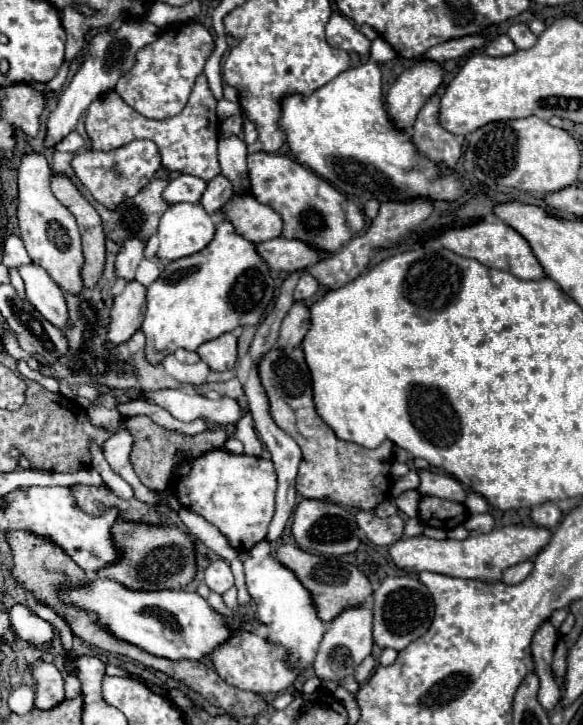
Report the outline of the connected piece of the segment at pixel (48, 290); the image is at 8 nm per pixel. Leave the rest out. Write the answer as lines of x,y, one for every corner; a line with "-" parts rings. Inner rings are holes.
35,263
21,265
19,275
25,281
27,301
55,327
67,329
67,303
61,287
47,275
47,271

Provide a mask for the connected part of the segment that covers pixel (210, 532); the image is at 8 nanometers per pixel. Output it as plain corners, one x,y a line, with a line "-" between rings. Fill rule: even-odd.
181,509
179,517
191,535
195,535
199,541
203,541
209,549
213,549
217,555
221,555
231,565
231,571
235,575
235,587
239,589
237,601
239,601
239,605
249,603
251,597
247,595
247,589
243,587
243,561
239,559
239,551
233,549
229,545
227,537
215,525
211,525
207,519
203,519
201,515
197,515
189,509

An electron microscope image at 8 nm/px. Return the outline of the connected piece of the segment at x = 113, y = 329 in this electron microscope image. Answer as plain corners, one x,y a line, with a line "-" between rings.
131,281
125,285
123,293
115,297
111,319
107,325
107,341
105,341
107,349
117,349
121,343
129,341
135,331
139,331
139,323
143,321
147,305
147,301
143,299
143,291
145,291
143,285

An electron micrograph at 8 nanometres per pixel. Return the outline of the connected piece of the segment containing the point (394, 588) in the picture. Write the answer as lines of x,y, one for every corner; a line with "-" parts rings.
395,575
395,577
387,577
373,593
371,611
373,611
375,645
381,649
391,647
395,651
403,651
411,641
427,633
435,617
435,603
427,587
423,587
423,583
419,583
415,575

